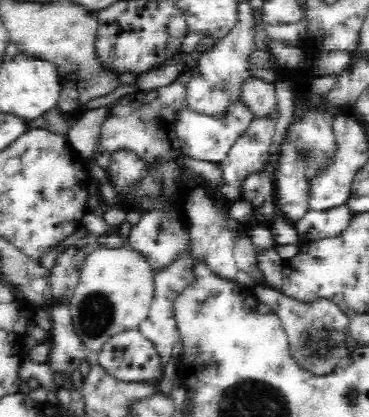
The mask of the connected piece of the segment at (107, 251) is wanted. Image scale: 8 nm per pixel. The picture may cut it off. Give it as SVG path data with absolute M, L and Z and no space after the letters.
M121 244L118 248L98 245L84 257L79 279L68 301L72 327L84 344L86 352L100 353L104 344L117 333L139 329L139 325L147 318L152 299L152 266L138 252Z

